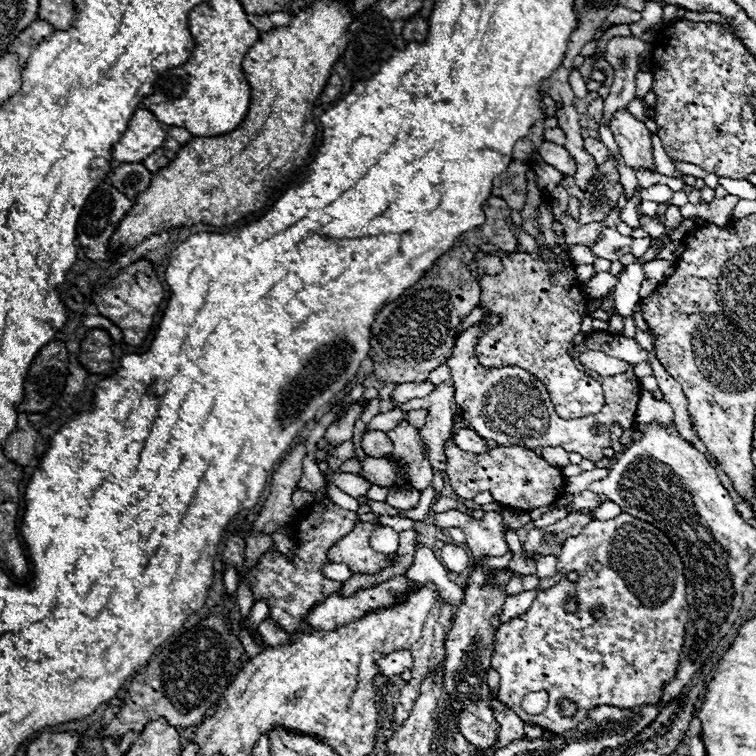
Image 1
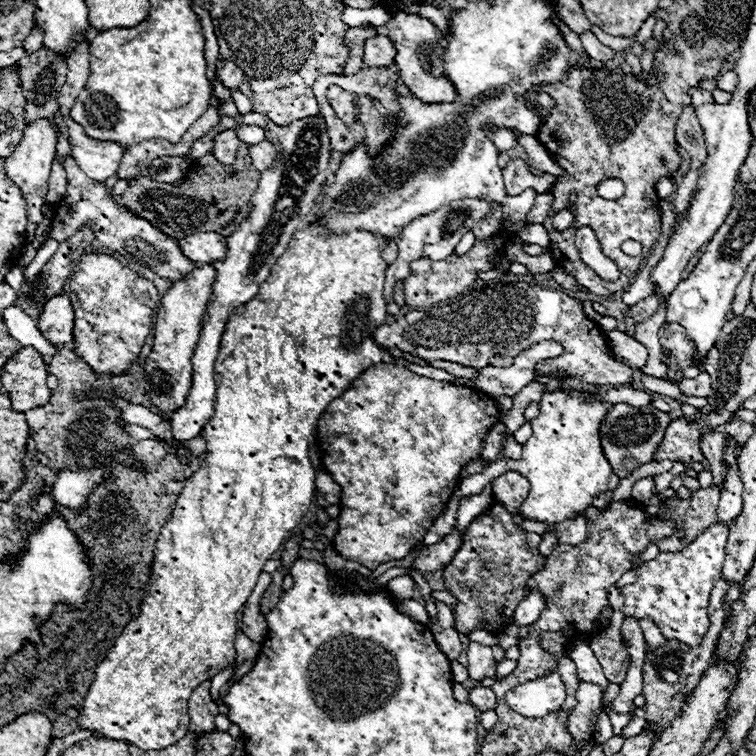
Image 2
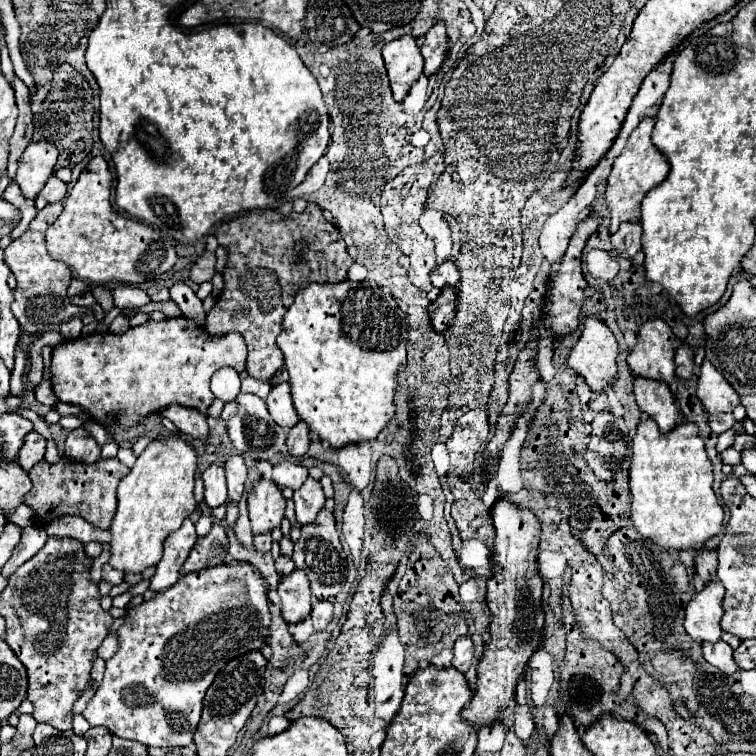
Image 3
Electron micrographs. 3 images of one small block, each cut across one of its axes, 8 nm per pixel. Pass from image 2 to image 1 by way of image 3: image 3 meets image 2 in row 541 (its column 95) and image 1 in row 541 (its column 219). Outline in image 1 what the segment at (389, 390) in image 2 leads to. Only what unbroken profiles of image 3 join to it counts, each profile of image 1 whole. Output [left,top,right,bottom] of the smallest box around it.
[328,522,394,574]

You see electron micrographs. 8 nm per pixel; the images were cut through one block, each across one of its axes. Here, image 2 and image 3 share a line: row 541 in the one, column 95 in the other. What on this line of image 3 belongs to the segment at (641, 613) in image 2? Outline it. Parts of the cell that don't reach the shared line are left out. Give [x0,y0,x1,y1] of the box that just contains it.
[82,562,270,748]

